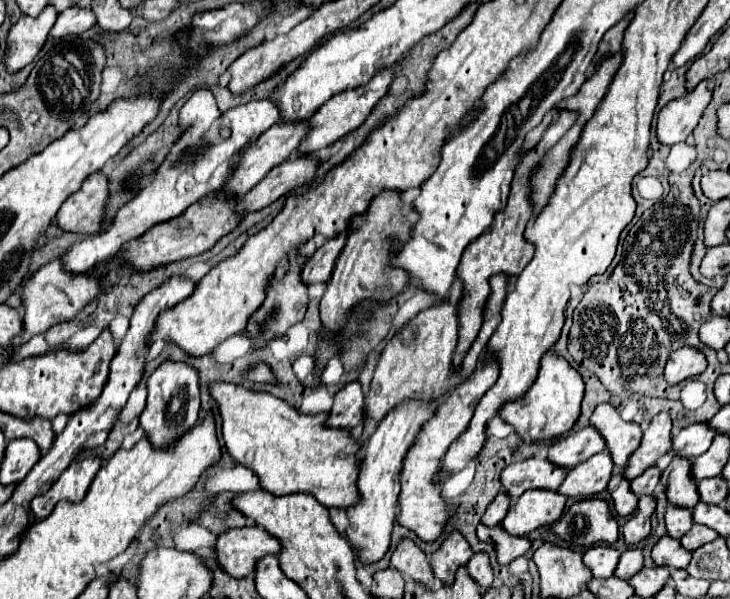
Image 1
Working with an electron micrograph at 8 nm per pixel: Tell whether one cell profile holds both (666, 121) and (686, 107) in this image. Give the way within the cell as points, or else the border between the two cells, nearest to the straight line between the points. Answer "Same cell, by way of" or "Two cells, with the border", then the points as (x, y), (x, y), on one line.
Same cell, by way of (676, 114)

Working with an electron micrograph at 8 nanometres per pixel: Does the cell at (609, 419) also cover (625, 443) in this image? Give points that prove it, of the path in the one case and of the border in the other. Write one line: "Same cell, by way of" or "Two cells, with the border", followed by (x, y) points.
Same cell, by way of (612, 433)

